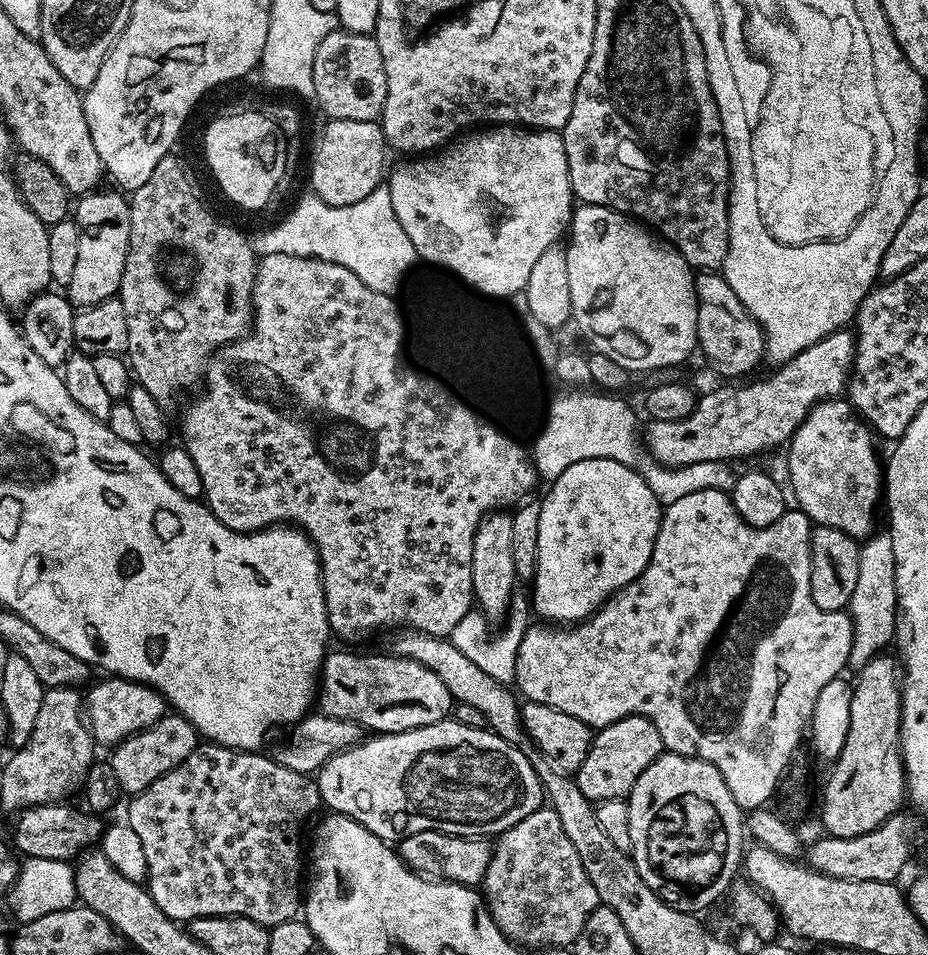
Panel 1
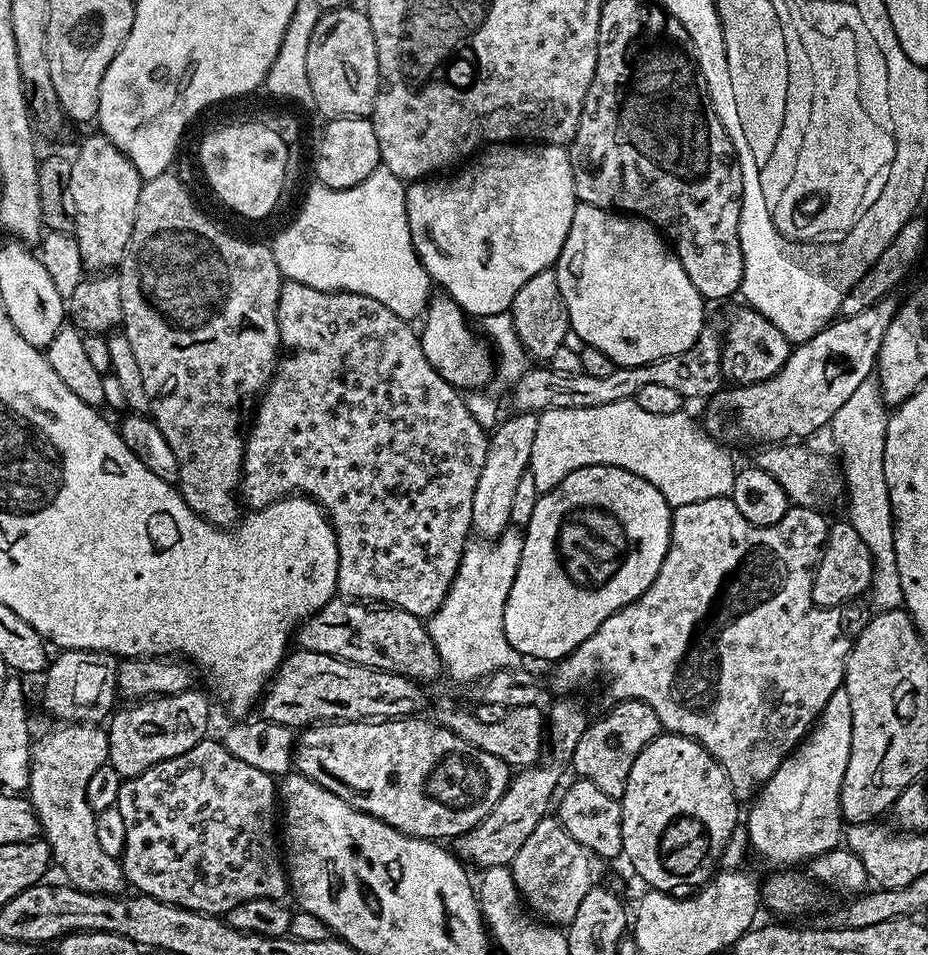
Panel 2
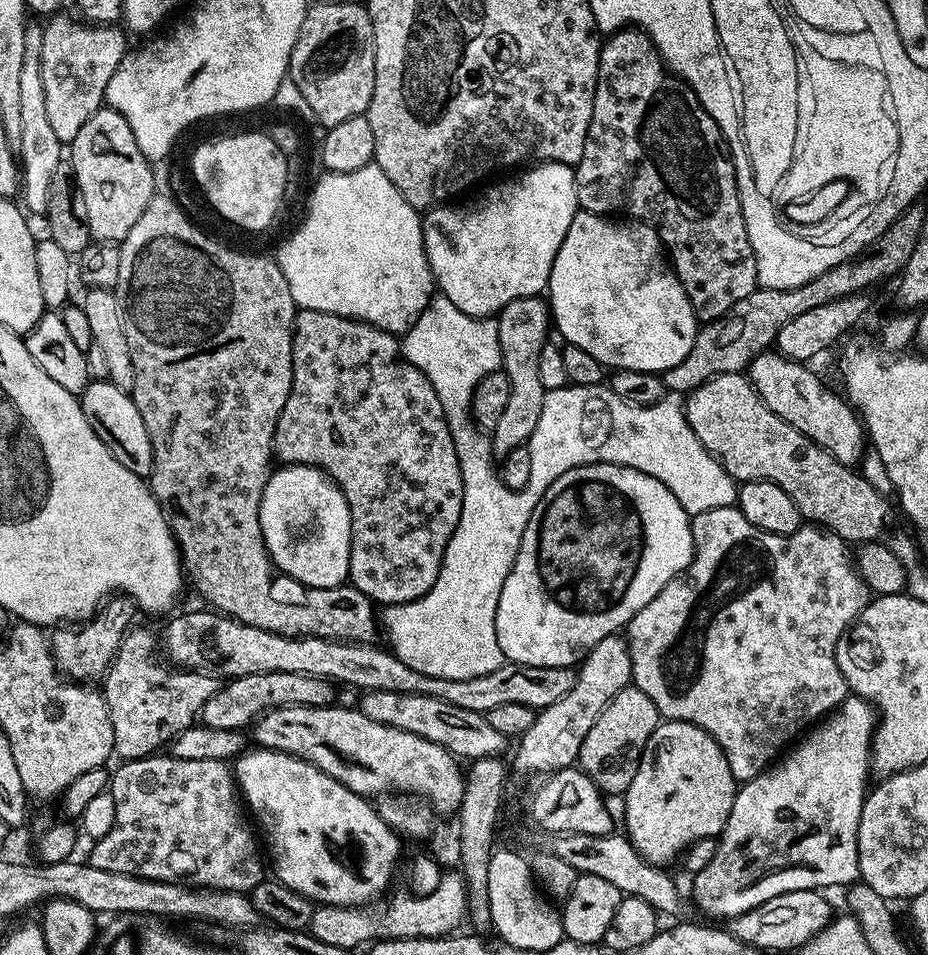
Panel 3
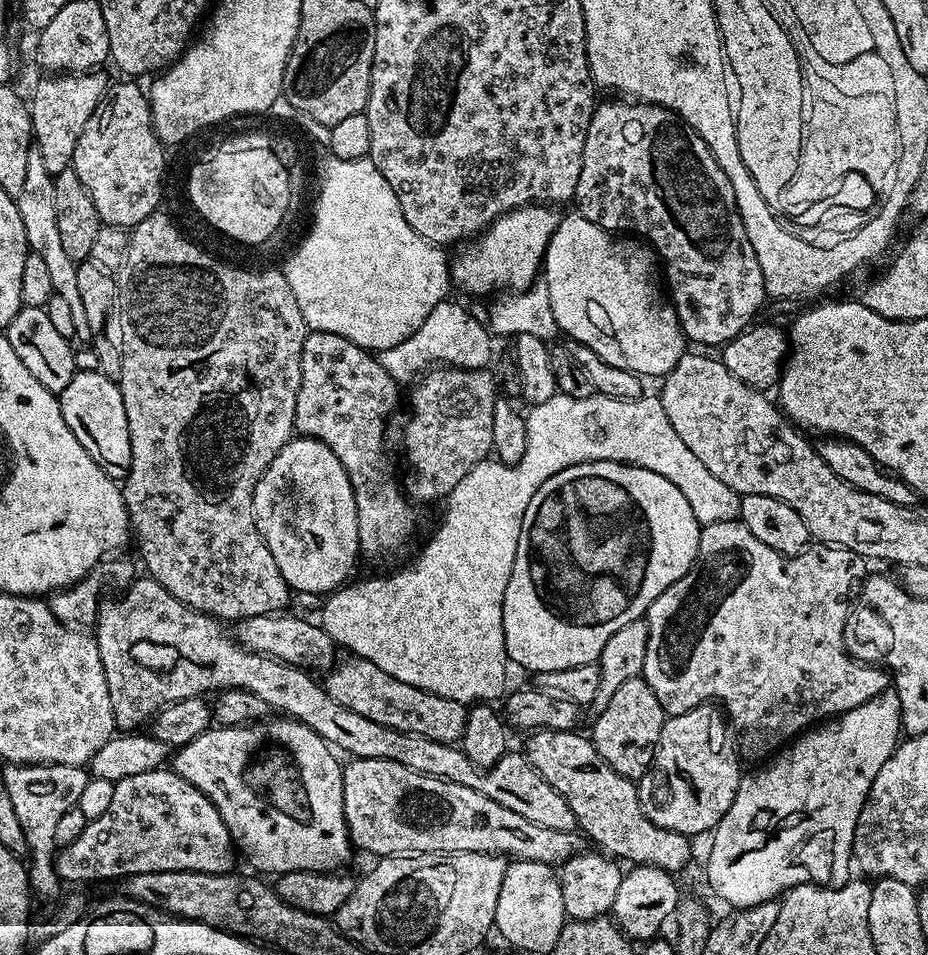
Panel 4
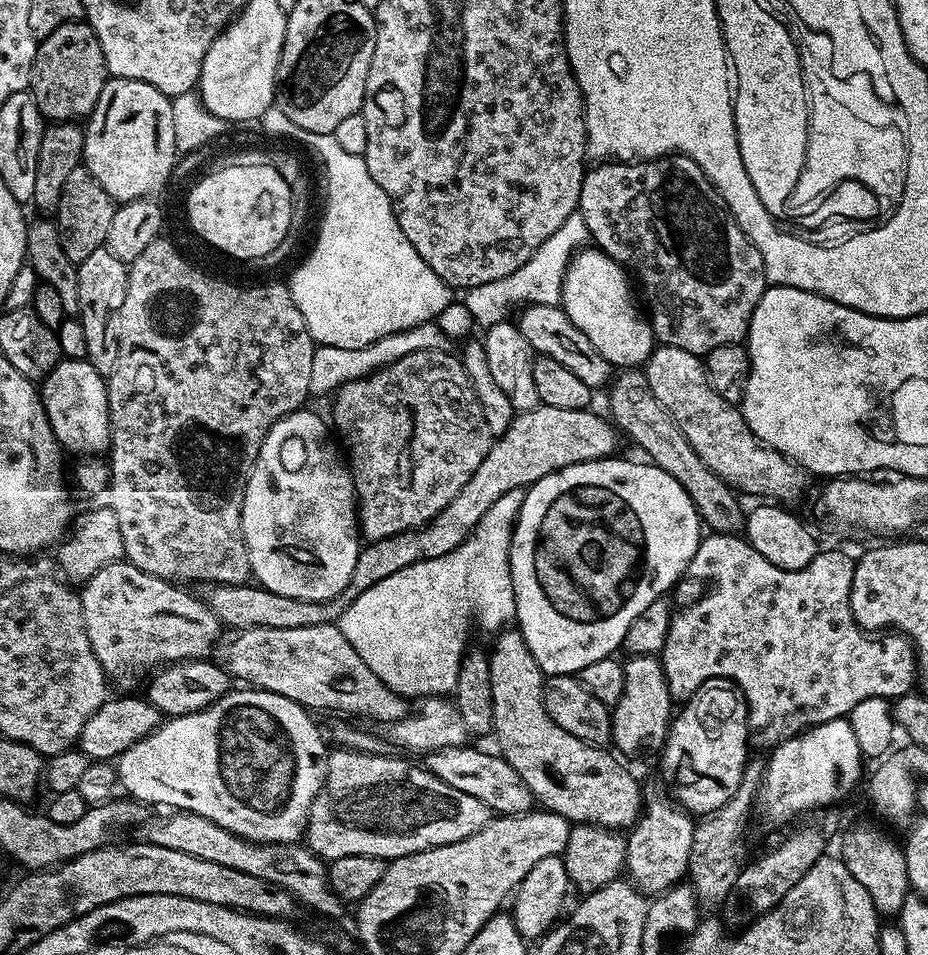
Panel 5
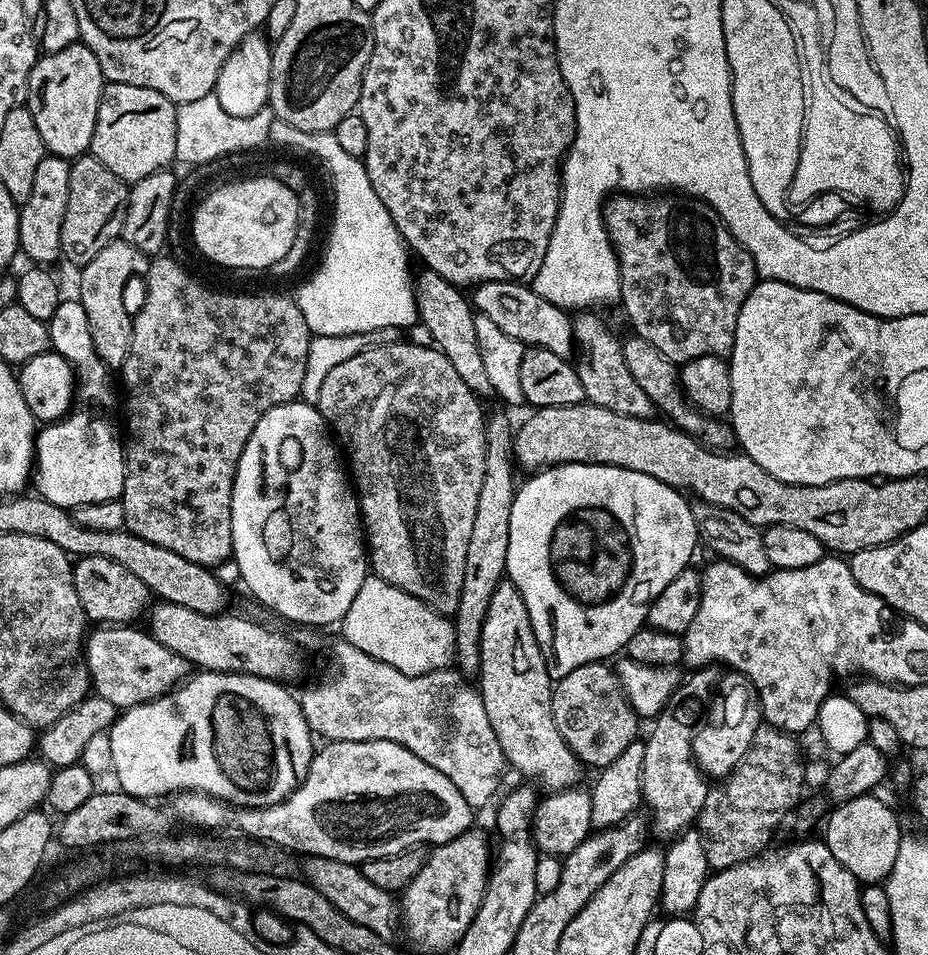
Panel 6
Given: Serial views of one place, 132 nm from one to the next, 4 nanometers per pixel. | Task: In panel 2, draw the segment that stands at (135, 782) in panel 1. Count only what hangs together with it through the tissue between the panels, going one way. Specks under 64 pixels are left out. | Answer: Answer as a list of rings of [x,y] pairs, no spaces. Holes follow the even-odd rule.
[[[189,690],[182,694],[169,696],[153,696],[151,700],[141,700],[129,703],[128,708],[117,707],[111,713],[106,724],[108,734],[108,763],[118,770],[122,777],[137,776],[142,770],[150,770],[158,762],[166,762],[166,758],[178,758],[178,754],[186,754],[198,742],[202,742],[209,735],[208,732],[208,700],[197,690]]]

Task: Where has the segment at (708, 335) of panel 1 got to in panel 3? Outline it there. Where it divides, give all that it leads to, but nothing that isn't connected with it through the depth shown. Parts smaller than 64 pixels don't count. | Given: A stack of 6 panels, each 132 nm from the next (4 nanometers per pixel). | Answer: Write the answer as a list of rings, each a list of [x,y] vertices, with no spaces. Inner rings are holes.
[[[775,350],[759,352],[746,369],[749,382],[758,390],[762,402],[782,418],[790,422],[806,438],[810,438],[822,450],[826,450],[838,462],[849,466],[859,465],[866,451],[866,433],[857,409],[843,395],[831,392],[807,363],[781,356]],[[865,444],[865,445],[864,445]]]

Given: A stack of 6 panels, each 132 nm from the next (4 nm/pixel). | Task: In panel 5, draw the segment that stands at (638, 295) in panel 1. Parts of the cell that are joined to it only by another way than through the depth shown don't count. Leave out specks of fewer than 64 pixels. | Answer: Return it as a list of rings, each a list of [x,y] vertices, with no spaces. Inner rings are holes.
[[[588,246],[577,251],[568,263],[560,291],[560,304],[570,322],[574,322],[574,326],[578,326],[578,330],[590,338],[594,350],[598,350],[602,358],[620,370],[643,366],[658,344],[652,334],[649,317],[632,297],[632,288],[634,292],[629,273],[618,261],[599,248]]]

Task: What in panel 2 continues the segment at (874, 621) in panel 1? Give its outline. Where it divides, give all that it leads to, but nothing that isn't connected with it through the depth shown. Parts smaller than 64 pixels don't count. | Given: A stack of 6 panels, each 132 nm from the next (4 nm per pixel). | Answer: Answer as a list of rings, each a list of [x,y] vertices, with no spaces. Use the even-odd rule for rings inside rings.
[[[869,378],[862,382],[862,386],[858,386],[858,390],[854,390],[854,394],[850,394],[849,400],[842,406],[842,410],[838,410],[838,414],[834,414],[830,428],[836,431],[836,448],[840,451],[840,460],[838,459],[838,468],[842,473],[842,484],[846,489],[846,500],[848,496],[848,516],[846,522],[850,526],[854,526],[854,530],[858,530],[858,535],[862,538],[862,542],[866,542],[866,550],[870,550],[870,558],[872,559],[872,587],[870,589],[870,597],[877,605],[877,609],[899,608],[904,603],[904,595],[902,594],[902,578],[898,578],[898,558],[894,554],[894,530],[892,529],[892,503],[890,502],[890,490],[886,486],[886,430],[888,429],[888,418],[890,415],[889,405],[884,403],[882,394],[880,393],[880,381],[875,378]]]

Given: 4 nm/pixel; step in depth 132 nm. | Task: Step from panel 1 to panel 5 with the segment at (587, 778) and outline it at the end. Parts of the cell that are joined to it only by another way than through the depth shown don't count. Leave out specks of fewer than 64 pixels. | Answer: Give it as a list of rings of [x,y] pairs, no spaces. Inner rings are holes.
[[[629,655],[627,659],[623,661],[624,693],[611,709],[611,743],[616,744],[615,751],[621,757],[644,756],[647,752],[659,753],[668,739],[668,730],[674,719],[674,701],[670,686],[666,686],[664,665],[660,663],[659,655]]]

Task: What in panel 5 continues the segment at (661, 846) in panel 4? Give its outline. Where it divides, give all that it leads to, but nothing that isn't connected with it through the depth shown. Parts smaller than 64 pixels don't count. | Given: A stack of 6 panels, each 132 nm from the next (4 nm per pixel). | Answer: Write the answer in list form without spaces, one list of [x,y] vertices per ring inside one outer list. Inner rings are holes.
[[[508,631],[497,635],[501,636],[488,656],[490,690],[494,690],[492,732],[499,755],[518,770],[518,778],[526,782],[533,799],[545,811],[558,813],[572,824],[597,824],[612,831],[631,829],[643,811],[644,792],[637,780],[611,751],[566,734],[548,717],[544,708],[546,677],[519,631]]]

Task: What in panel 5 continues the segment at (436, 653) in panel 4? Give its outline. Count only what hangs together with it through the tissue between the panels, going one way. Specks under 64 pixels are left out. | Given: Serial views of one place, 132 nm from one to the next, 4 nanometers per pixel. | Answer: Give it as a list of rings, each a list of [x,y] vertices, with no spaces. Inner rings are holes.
[[[519,488],[510,490],[510,494],[502,494],[502,498],[486,510],[482,522],[462,542],[462,546],[442,558],[423,560],[406,566],[402,572],[390,574],[390,578],[382,578],[382,582],[358,594],[358,598],[354,598],[354,602],[340,616],[338,626],[342,634],[346,634],[346,642],[358,650],[366,666],[379,671],[382,682],[386,682],[386,686],[399,696],[444,698],[455,693],[460,663],[469,647],[468,627],[472,624],[472,616],[482,627],[495,630],[503,629],[507,625],[504,623],[515,617],[516,603],[508,552],[512,548],[512,529],[524,501],[524,493],[525,489]]]

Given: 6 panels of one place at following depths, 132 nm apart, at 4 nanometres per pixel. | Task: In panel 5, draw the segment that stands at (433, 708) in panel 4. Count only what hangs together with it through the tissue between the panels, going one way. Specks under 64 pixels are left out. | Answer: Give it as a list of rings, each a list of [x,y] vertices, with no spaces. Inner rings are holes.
[[[335,623],[294,626],[294,630],[242,628],[233,636],[236,637],[229,644],[219,645],[218,663],[229,676],[244,680],[240,682],[245,685],[261,692],[282,694],[309,710],[325,708],[336,712],[332,714],[369,716],[372,720],[382,720],[386,726],[410,715],[409,701],[390,690],[377,669],[362,662],[358,650],[346,642],[346,634]]]

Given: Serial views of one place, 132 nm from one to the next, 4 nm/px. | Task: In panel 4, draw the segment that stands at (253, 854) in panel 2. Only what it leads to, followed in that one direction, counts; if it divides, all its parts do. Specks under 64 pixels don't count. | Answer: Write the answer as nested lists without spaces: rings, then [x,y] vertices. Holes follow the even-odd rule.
[[[161,766],[146,774],[130,774],[130,778],[115,781],[114,795],[106,814],[89,820],[77,843],[57,851],[56,873],[61,881],[68,883],[69,880],[72,886],[84,886],[80,884],[87,880],[116,882],[126,876],[151,872],[222,874],[233,871],[232,852],[232,836],[226,830],[226,824],[222,822],[214,802],[210,802],[210,798],[206,798],[206,794],[199,792],[190,782],[183,780],[176,771]]]

